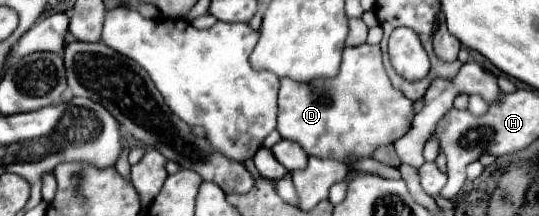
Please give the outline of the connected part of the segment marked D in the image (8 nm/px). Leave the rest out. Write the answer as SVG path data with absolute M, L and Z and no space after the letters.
M380 46L346 48L340 72L328 82L300 86L280 80L278 132L282 138L298 142L308 156L332 158L348 166L362 158L372 158L380 146L390 146L402 138L410 130L412 118L414 102L390 84L382 66Z

